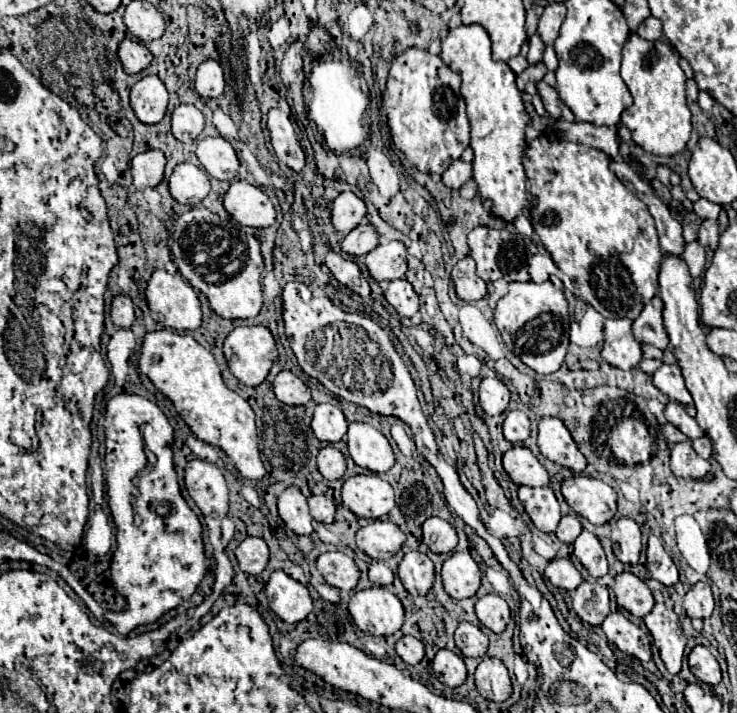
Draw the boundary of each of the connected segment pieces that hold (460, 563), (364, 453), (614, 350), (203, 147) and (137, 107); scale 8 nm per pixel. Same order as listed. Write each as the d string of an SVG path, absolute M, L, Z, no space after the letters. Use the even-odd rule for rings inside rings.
M456 552L442 564L442 584L448 596L470 598L480 588L480 568L468 552Z
M358 422L350 424L346 444L350 458L360 468L368 468L376 474L382 474L394 466L392 446L388 444L386 436L370 424L358 424Z
M612 318L604 322L604 346L602 360L620 370L634 370L642 360L640 342L632 338L632 320L628 318Z
M222 136L200 140L196 156L204 166L204 170L218 180L232 180L240 168L236 150Z
M146 76L130 88L130 106L142 124L158 124L164 118L168 90L158 76Z

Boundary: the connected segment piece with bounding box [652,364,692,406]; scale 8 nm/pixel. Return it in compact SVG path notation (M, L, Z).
M662 364L654 374L652 374L654 386L664 392L670 400L676 400L680 404L692 404L692 396L684 386L682 372L676 364Z

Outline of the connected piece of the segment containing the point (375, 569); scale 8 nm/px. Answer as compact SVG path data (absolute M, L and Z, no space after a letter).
M374 562L374 564L368 568L368 578L370 578L374 584L390 586L392 580L394 580L394 572L392 572L384 562Z

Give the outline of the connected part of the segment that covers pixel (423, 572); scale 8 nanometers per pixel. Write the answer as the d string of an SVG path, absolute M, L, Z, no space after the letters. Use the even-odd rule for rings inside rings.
M406 552L398 564L398 578L412 596L426 596L434 582L434 564L422 552Z

